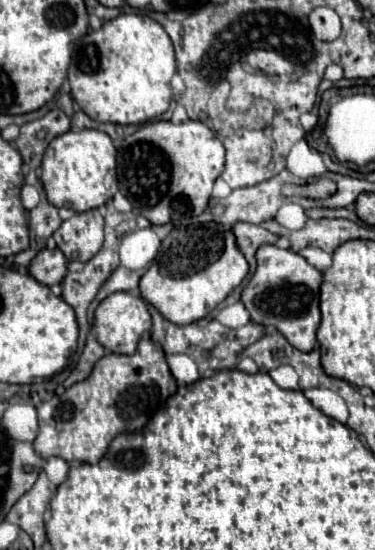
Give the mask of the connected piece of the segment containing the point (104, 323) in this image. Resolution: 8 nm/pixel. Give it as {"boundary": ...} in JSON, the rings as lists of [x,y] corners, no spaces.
{"boundary":[[[112,293],[94,311],[94,335],[98,343],[108,349],[110,353],[120,353],[120,355],[132,355],[136,351],[136,345],[150,329],[150,313],[146,309],[146,301],[138,295],[132,293]]]}

